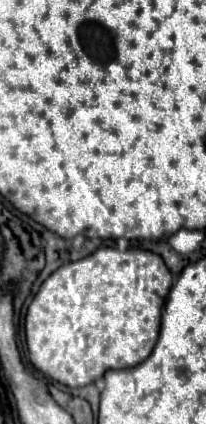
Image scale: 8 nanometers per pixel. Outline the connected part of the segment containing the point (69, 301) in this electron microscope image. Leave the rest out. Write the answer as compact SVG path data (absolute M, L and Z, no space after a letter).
M100 247L80 261L62 265L42 283L26 313L26 343L32 365L46 377L68 387L86 387L102 379L106 371L136 367L150 357L158 341L160 315L170 287L172 275L162 257L142 249L118 251Z

